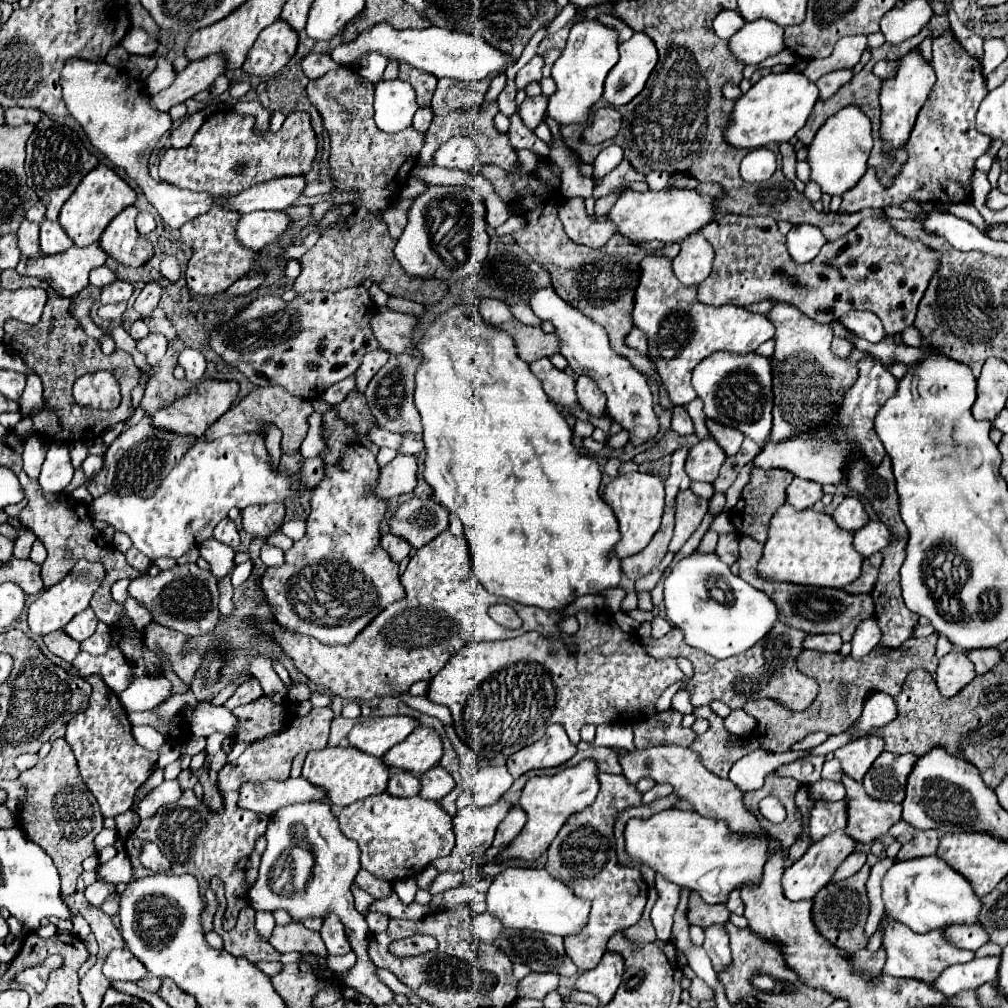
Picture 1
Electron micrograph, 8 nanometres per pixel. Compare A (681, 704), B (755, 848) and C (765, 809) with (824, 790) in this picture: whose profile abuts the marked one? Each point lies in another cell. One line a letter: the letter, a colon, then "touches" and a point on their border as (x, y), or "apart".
A: apart
B: apart
C: apart

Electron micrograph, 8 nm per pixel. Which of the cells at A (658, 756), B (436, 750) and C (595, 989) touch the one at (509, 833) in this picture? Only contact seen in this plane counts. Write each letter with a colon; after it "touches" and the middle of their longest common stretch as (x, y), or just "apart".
A: apart
B: apart
C: apart

